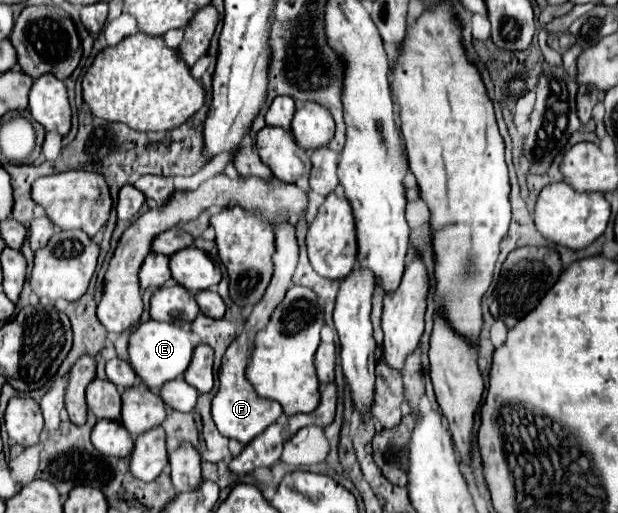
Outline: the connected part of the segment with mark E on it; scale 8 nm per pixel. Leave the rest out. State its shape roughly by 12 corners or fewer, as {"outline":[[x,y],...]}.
{"outline":[[148,320],[132,332],[130,364],[150,388],[192,360],[188,326]]}

